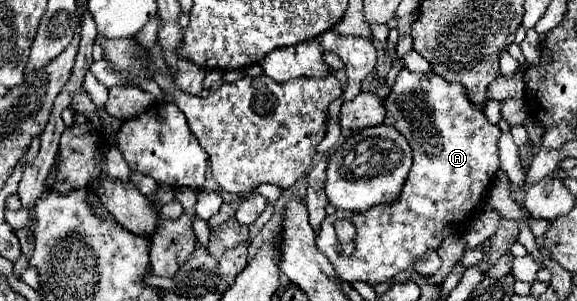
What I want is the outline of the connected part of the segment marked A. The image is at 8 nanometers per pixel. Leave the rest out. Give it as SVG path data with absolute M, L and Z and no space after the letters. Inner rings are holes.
M402 70L396 76L392 92L384 100L384 124L394 126L408 140L414 152L414 164L404 182L402 194L390 204L378 204L366 212L338 210L326 216L316 238L320 252L332 262L340 280L378 284L388 282L400 272L414 272L420 256L438 250L442 240L462 234L470 218L482 208L482 200L500 168L498 138L500 128L488 124L466 96L460 84L450 84L438 74L418 74ZM348 218L356 226L354 254L338 254L334 220Z

